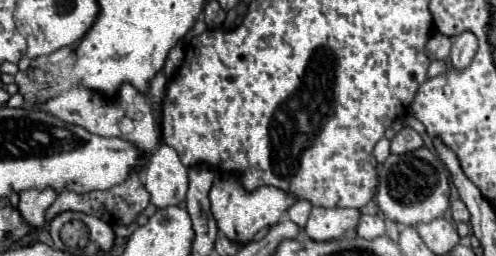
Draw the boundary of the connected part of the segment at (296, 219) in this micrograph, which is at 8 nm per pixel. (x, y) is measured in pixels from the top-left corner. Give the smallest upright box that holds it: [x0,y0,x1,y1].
[288,200,312,232]

